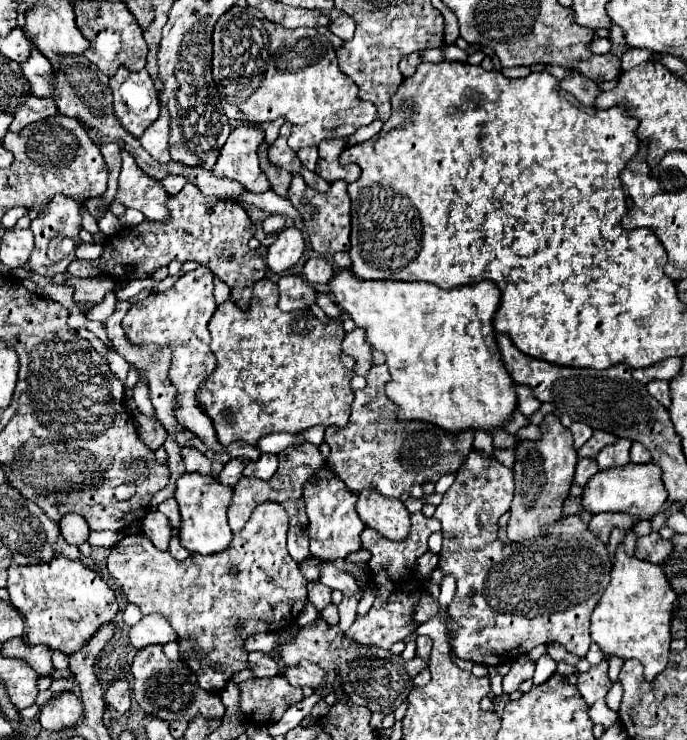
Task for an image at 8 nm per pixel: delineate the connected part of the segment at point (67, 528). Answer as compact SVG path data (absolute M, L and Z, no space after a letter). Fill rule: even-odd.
M66 515L64 521L60 521L58 525L60 525L60 531L70 545L82 545L88 541L90 529L80 515Z

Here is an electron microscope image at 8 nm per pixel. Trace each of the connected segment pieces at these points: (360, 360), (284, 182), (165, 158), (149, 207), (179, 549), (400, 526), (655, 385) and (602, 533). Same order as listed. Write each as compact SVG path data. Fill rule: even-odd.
M352 329L344 335L342 341L342 351L352 355L356 359L354 363L354 373L356 375L366 375L368 369L372 367L372 347L364 339L364 329Z
M262 141L260 149L258 149L260 169L266 173L266 177L268 177L270 185L272 185L272 191L276 191L278 195L286 197L286 191L288 191L288 185L290 185L292 175L290 175L290 173L286 173L284 169L280 169L280 167L274 167L274 165L268 161L268 157L266 157L266 149L268 149L268 147L270 147L270 145L268 145L266 141Z
M162 109L160 117L156 119L154 125L150 125L144 135L140 137L140 145L152 155L156 157L156 161L160 163L168 163L170 155L168 155L168 113Z
M122 149L122 171L118 177L118 193L116 201L120 201L126 207L138 209L144 213L148 221L168 221L170 213L166 207L168 193L164 193L164 187L148 177L132 159L128 151Z
M176 535L170 539L170 549L168 549L168 551L170 551L170 555L172 555L174 559L178 559L178 561L184 561L184 559L190 555L190 553L180 545L180 539L178 539Z
M372 489L358 495L356 511L366 527L376 529L382 537L402 541L410 531L410 513L400 499L384 497Z
M650 381L650 383L646 385L646 389L648 389L648 393L650 393L656 401L660 401L664 407L670 407L668 381Z
M596 513L590 523L588 523L588 529L604 543L608 543L608 537L610 537L610 531L612 527L620 527L620 529L632 529L634 525L634 519L626 513Z

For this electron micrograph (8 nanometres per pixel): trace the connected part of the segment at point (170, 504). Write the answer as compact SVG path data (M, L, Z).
M168 499L164 503L158 505L158 511L162 511L168 519L170 519L170 525L172 527L178 527L182 523L182 517L180 517L180 509L178 509L178 501L176 499Z

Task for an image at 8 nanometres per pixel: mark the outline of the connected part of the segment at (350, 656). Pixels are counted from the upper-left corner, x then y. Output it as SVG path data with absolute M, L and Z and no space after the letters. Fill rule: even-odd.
M320 617L306 627L296 627L296 633L292 637L286 637L284 641L280 641L280 645L276 645L276 653L284 665L298 665L302 659L306 659L320 665L324 671L340 673L342 685L352 703L382 713L394 711L408 697L408 689L412 689L410 679L428 667L428 661L420 661L420 657L404 663L400 657L390 659L390 651L358 645L356 641L348 639L338 627L330 627Z

